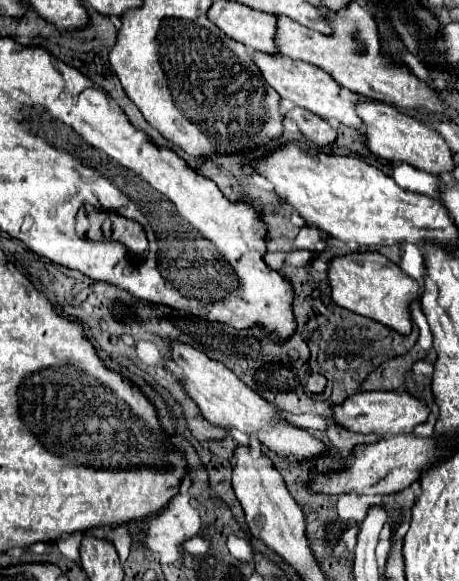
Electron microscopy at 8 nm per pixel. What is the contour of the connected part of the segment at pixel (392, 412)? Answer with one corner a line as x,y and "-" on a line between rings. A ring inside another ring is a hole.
379,390
379,392
359,392
343,406
333,408
335,420
351,432
359,434
399,434
399,432
413,432
417,424
423,424
429,416
429,408
425,400
411,396
409,392
401,390

